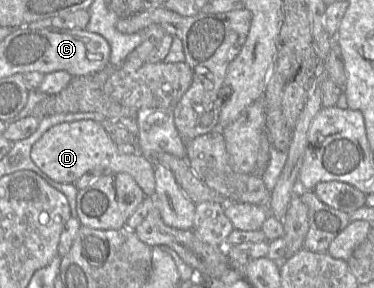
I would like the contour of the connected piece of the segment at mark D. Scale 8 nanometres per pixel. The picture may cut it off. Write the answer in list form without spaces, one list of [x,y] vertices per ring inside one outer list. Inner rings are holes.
[[[94,120],[63,122],[51,127],[32,146],[31,159],[43,172],[59,183],[75,183],[85,173],[100,169],[105,172],[128,173],[145,196],[155,195],[153,162],[140,152],[121,153],[102,124]]]

